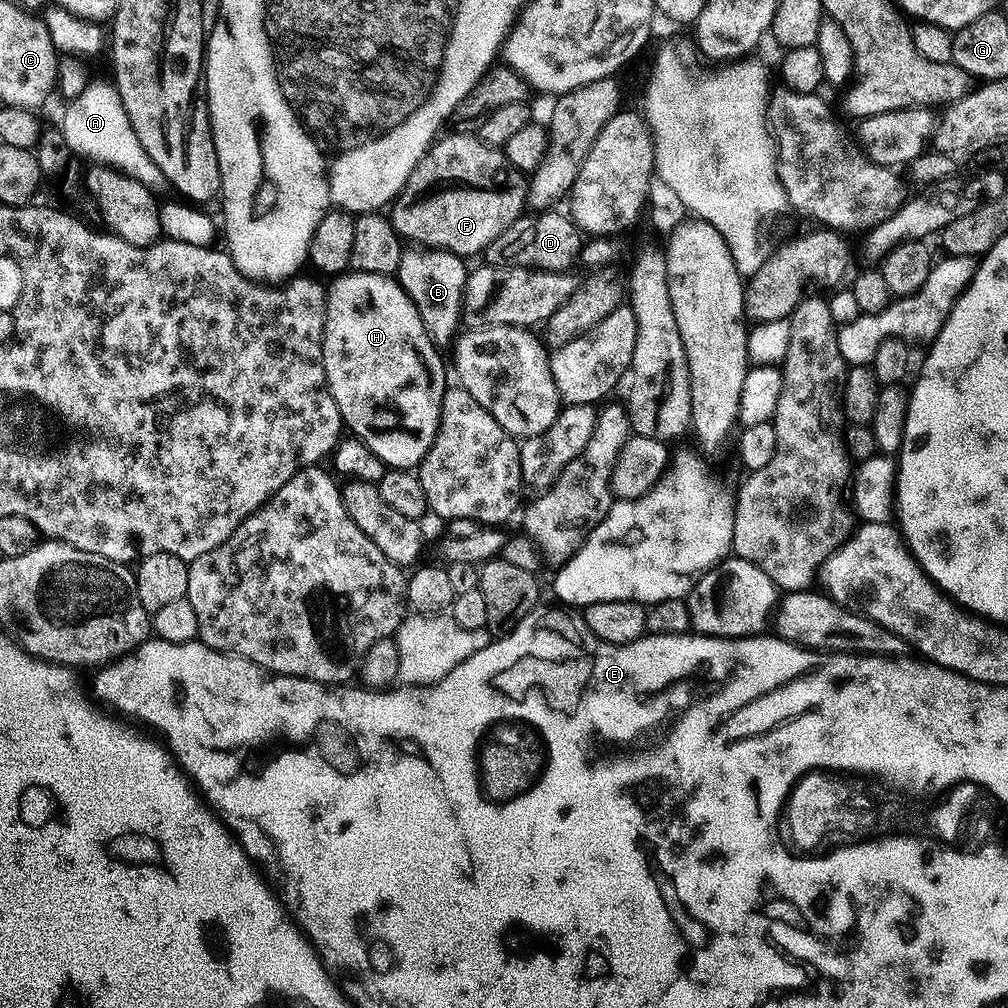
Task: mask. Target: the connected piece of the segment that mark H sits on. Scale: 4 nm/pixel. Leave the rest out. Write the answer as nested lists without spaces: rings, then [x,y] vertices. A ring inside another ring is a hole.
[[[349,270],[337,275],[331,281],[330,288],[340,288],[340,292],[328,292],[332,324],[324,324],[324,373],[333,393],[341,397],[357,396],[357,400],[348,404],[349,412],[347,408],[342,420],[343,427],[347,431],[349,428],[363,447],[373,452],[389,469],[415,469],[430,450],[440,429],[446,381],[444,364],[436,353],[439,352],[437,345],[429,338],[414,302],[392,276]],[[372,392],[376,392],[376,400],[368,404]]]

